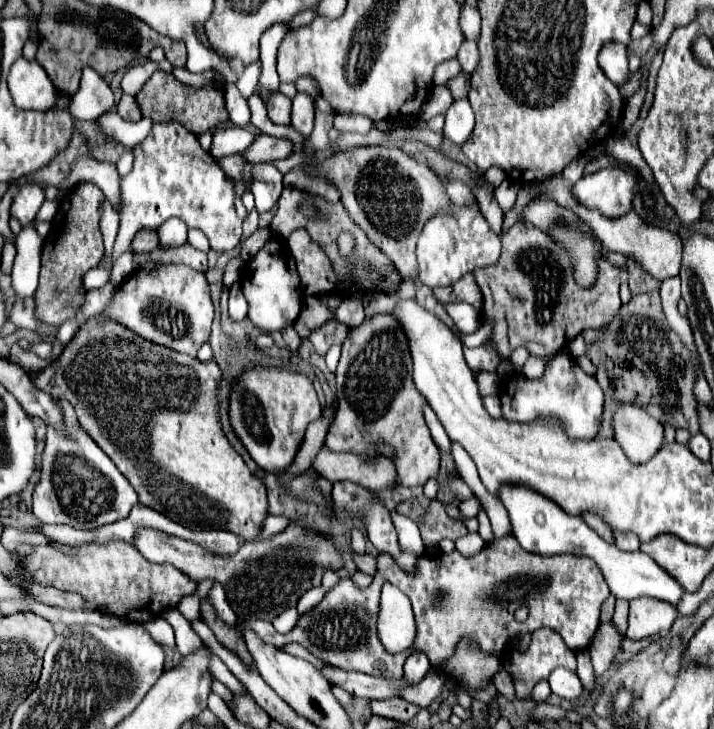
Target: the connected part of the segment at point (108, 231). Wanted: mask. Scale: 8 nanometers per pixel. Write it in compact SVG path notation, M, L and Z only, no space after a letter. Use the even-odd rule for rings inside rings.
M103 200L103 206L101 206L101 232L103 232L103 238L105 238L105 256L111 254L111 248L113 248L115 236L117 236L117 228L119 228L119 216L111 208L109 200Z

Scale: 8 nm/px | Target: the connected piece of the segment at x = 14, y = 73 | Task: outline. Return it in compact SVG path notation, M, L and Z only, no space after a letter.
M19 58L11 66L9 92L13 102L23 102L23 106L33 106L35 110L43 110L43 106L53 108L57 96L57 90L45 68L37 60L25 58Z

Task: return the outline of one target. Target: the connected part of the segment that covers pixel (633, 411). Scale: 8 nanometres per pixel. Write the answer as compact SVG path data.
M623 404L615 414L615 440L631 462L647 462L663 446L663 424L637 406Z

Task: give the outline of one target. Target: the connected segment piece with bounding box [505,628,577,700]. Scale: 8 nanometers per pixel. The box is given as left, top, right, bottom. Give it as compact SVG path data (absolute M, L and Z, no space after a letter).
M541 628L541 630L535 630L533 632L533 638L531 638L531 644L527 650L519 652L519 650L513 650L509 652L509 660L507 660L507 672L511 674L513 678L513 684L515 684L515 696L519 700L527 700L531 696L531 690L533 686L539 682L539 680L545 680L549 678L551 670L555 666L563 666L567 670L577 670L577 660L575 660L575 652L567 648L567 644L563 642L563 638L559 634L555 634L553 630L549 628Z

